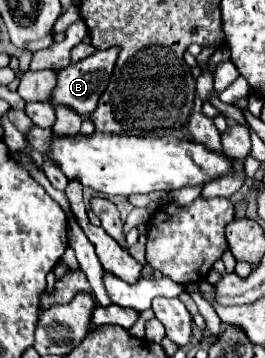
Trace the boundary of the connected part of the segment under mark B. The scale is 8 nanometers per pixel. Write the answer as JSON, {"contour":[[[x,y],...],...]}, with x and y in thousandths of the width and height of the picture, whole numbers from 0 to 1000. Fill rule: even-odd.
{"contour":[[[408,134],[408,140],[370,140],[362,151],[264,179],[257,190],[219,201],[219,240],[211,257],[196,257],[189,268],[189,291],[242,291],[249,302],[272,302],[287,318],[302,324],[340,324],[362,307],[370,274],[385,268],[392,246],[408,240],[408,223],[423,212],[430,179],[438,179],[438,134]]]}

